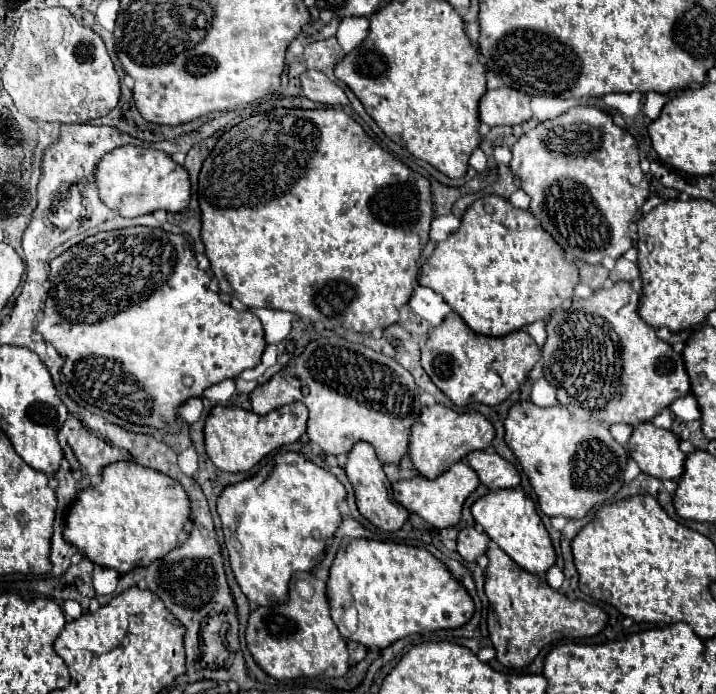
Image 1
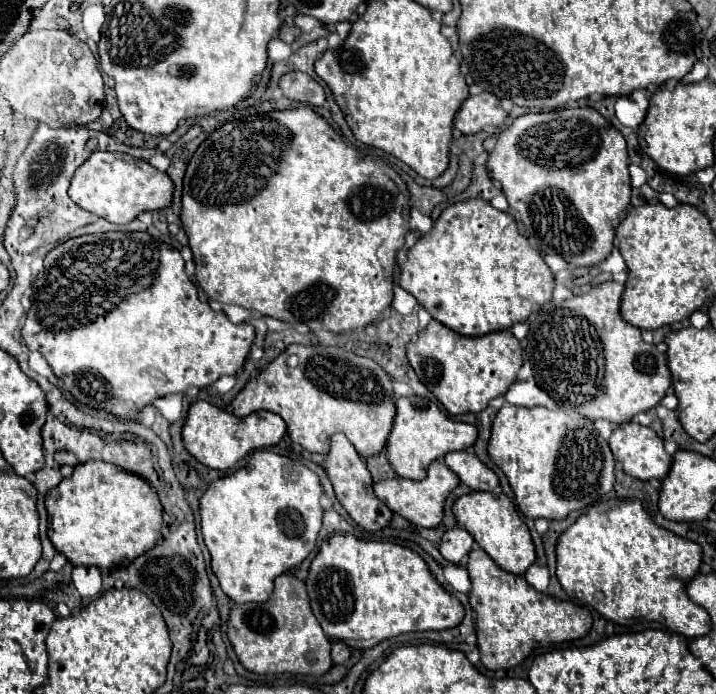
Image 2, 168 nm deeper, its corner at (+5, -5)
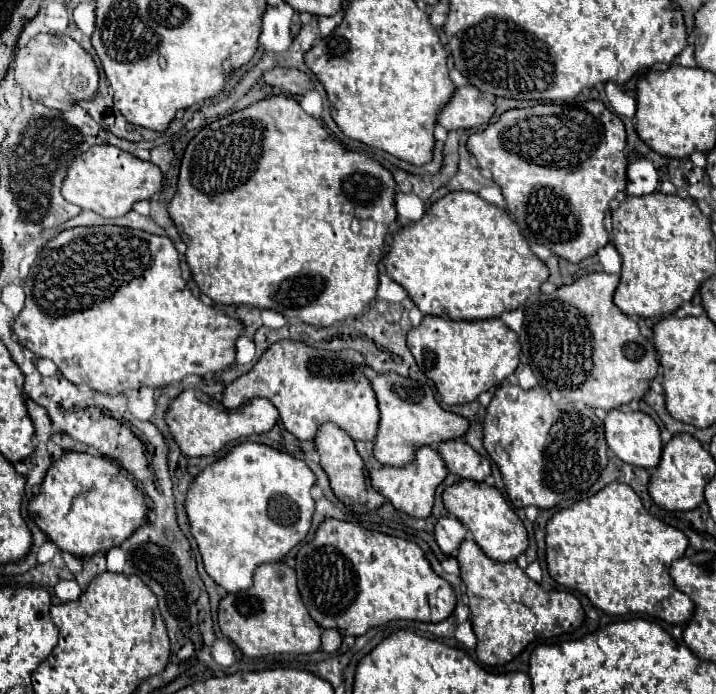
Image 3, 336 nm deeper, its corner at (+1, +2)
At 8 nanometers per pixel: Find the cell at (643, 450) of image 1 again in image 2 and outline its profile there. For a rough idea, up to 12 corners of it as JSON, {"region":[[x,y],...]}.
{"region":[[625,423],[609,447],[635,479],[663,479],[671,455],[651,427]]}

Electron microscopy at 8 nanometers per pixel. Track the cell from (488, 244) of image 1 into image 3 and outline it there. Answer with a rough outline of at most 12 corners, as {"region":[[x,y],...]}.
{"region":[[449,192],[383,264],[423,314],[499,318],[549,278],[509,214]]}

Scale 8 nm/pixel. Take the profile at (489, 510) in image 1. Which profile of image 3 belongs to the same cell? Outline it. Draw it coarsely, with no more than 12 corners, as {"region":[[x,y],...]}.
{"region":[[461,480],[445,508],[495,562],[529,546],[521,518],[485,482]]}

